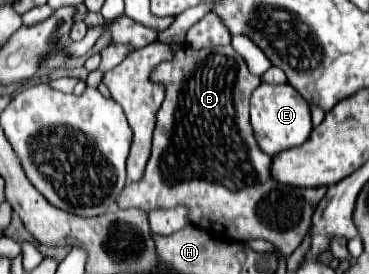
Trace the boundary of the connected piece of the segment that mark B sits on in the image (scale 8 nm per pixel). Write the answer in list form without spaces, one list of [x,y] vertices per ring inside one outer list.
[[[188,44],[172,46],[174,60],[162,62],[154,72],[152,80],[166,86],[166,98],[158,110],[158,122],[152,140],[152,156],[148,160],[144,178],[140,182],[130,182],[120,198],[120,208],[140,208],[146,212],[158,208],[188,208],[190,224],[208,232],[220,242],[248,242],[248,240],[268,240],[284,256],[290,256],[304,236],[312,228],[312,214],[318,202],[324,198],[326,188],[294,188],[276,184],[270,176],[272,156],[264,154],[254,140],[248,100],[256,86],[260,86],[260,76],[248,72],[248,66],[232,46],[216,46],[204,50],[192,50]]]

